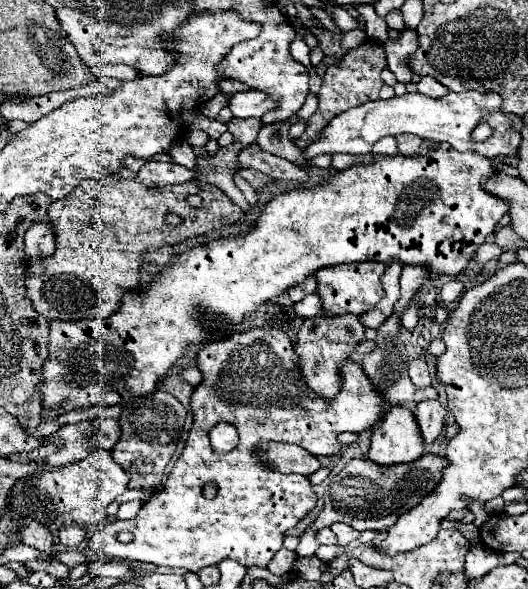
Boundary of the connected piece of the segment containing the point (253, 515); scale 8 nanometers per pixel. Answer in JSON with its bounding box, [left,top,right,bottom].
[89,327,386,573]

